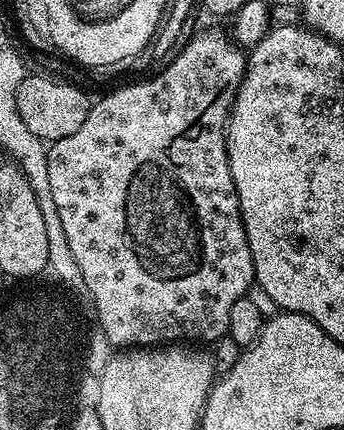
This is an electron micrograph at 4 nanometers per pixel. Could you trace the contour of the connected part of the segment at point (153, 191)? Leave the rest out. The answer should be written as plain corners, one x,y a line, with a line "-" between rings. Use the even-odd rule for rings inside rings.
221,32
199,33
181,53
178,51
168,61
170,64
154,80
129,84
126,88
117,88
114,92
107,93
102,100
94,99
87,119
83,121
83,126
79,126
79,130
75,130
75,134
67,134
67,138
59,138
48,145
47,175
51,198
55,202
55,210
59,210
63,234
67,234
67,246
73,259
72,267
77,268
90,298
93,299
93,308
97,311
97,320
101,323
106,338
111,343
118,344
118,349
169,346
174,342
201,342
197,340
216,342
229,331
231,306
235,306
235,302
254,287
251,246
247,246
239,198
235,194
235,182
231,182
231,166
225,149
225,125
229,123
233,99
236,98
241,79
245,76
247,56
226,33
225,36

